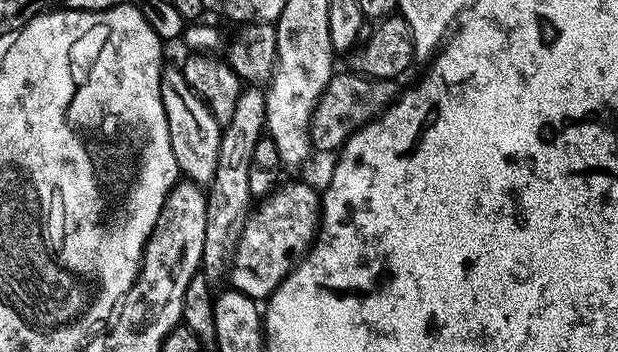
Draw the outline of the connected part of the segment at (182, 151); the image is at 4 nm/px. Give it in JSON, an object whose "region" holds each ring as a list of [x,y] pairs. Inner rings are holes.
{"region":[[[167,65],[163,69],[160,90],[164,112],[168,116],[168,140],[172,140],[172,156],[176,156],[181,177],[191,182],[209,184],[216,172],[223,127],[214,119],[204,100],[200,100],[200,96],[192,92],[188,80],[184,80],[177,65]]]}

